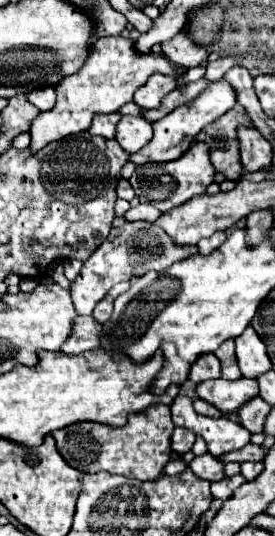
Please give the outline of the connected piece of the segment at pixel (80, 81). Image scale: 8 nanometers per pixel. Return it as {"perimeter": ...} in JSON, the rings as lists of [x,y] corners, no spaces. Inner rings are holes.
{"perimeter":[[[104,36],[98,38],[94,42],[92,54],[88,58],[88,62],[72,76],[62,78],[56,84],[56,106],[50,112],[42,112],[40,118],[36,118],[36,122],[32,122],[32,152],[38,152],[40,148],[44,148],[48,142],[52,140],[62,140],[70,134],[78,134],[88,130],[92,116],[94,114],[108,114],[108,112],[118,112],[118,108],[126,102],[132,100],[134,92],[144,86],[144,82],[154,74],[168,74],[172,78],[178,76],[178,68],[174,66],[174,62],[160,54],[156,56],[154,52],[142,54],[134,48],[134,40],[132,38],[124,38],[124,36]]]}

